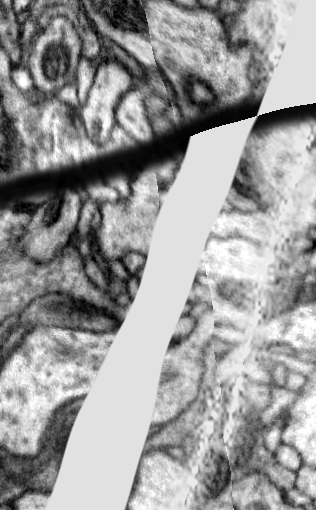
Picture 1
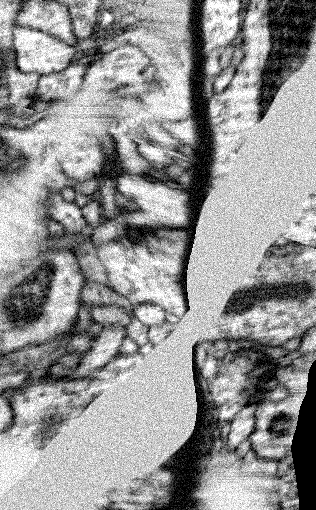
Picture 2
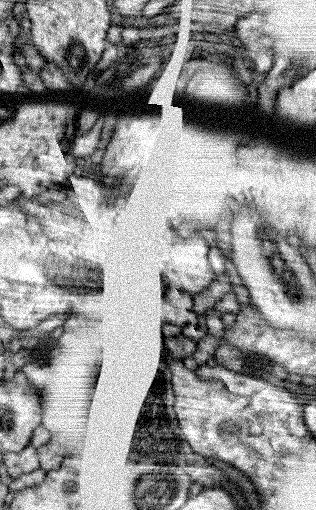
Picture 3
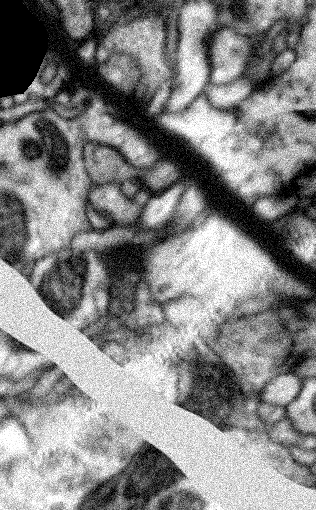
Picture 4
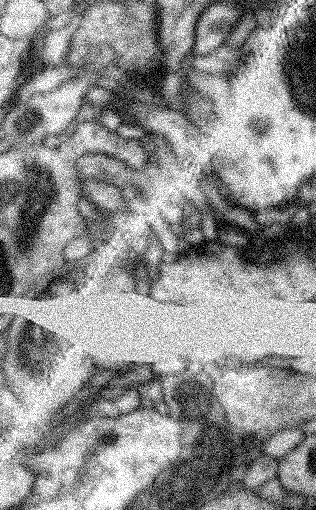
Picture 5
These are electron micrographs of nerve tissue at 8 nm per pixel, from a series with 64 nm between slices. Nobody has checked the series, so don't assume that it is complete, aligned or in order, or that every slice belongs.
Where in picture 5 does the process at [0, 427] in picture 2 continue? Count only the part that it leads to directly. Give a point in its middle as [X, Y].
[8, 487]

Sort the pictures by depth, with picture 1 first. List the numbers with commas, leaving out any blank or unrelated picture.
1, 3, 2, 4, 5

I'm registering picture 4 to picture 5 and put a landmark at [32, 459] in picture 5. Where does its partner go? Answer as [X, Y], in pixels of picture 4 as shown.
[29, 409]

